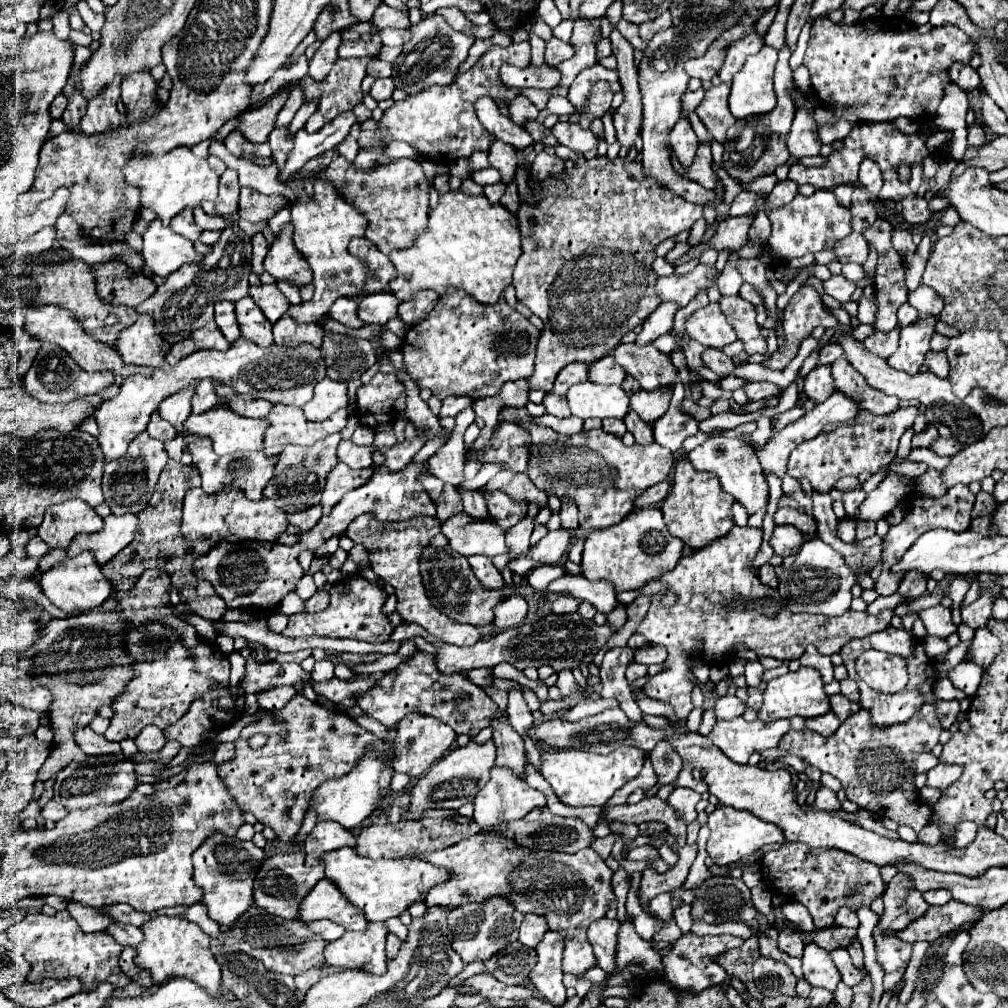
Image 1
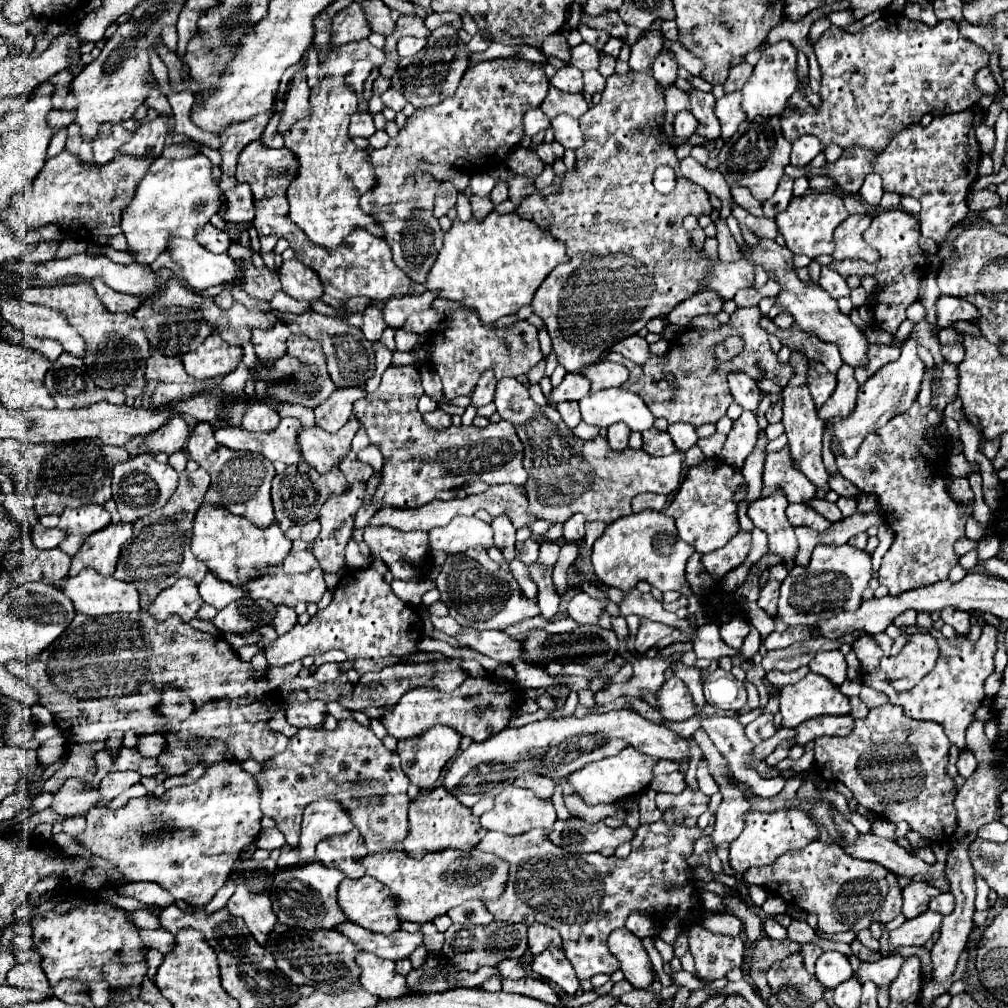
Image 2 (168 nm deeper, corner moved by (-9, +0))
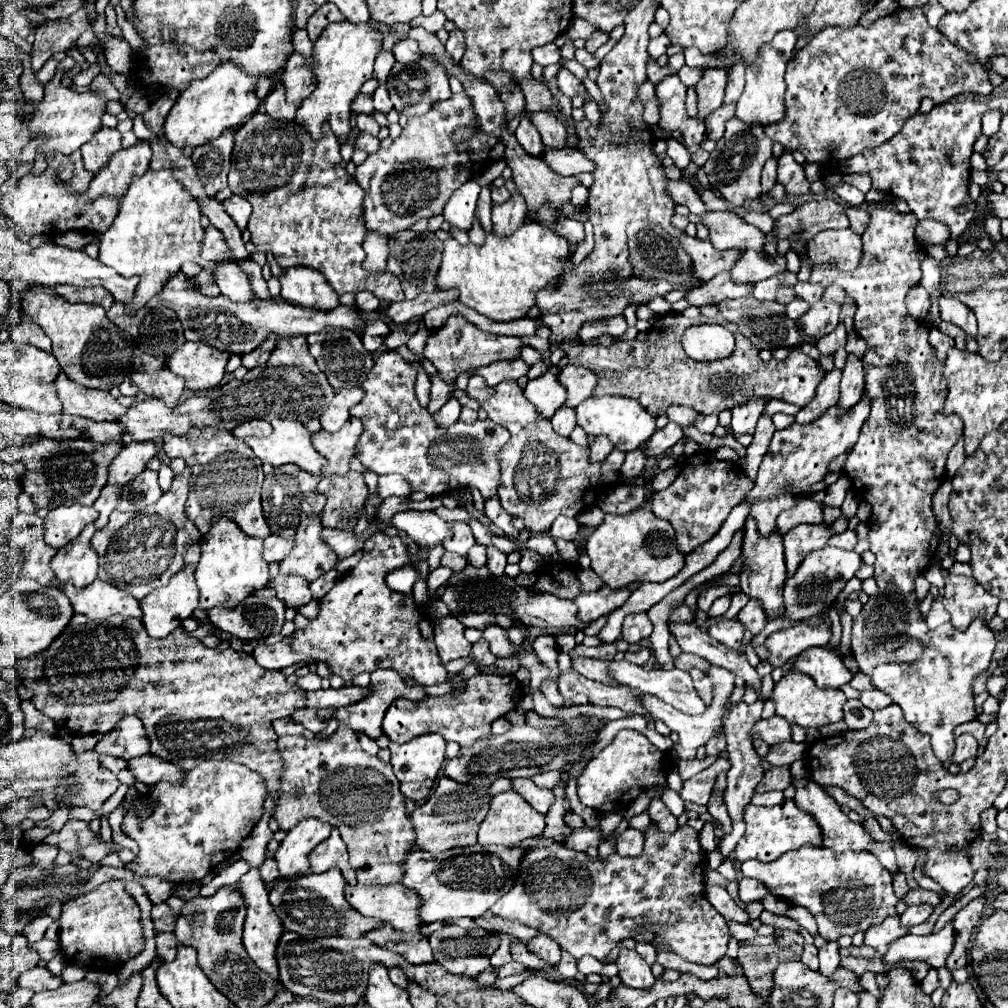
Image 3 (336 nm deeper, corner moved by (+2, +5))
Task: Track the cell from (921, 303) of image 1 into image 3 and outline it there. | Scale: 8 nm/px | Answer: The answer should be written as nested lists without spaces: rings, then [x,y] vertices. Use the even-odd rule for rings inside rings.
[[[942,295],[938,299],[938,303],[940,303],[940,319],[942,321],[954,323],[960,329],[964,329],[966,335],[976,337],[976,317],[964,303],[960,303],[952,295]]]

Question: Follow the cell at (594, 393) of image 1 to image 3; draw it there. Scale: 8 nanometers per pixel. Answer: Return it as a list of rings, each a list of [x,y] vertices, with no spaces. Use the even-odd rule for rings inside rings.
[[[588,397],[576,407],[576,421],[588,435],[606,435],[616,449],[632,451],[648,441],[656,429],[656,419],[630,397]]]

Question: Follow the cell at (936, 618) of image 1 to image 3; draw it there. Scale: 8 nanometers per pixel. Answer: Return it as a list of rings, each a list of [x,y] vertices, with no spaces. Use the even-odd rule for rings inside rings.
[[[948,575],[942,605],[952,617],[950,623],[956,629],[966,629],[980,615],[992,617],[998,607],[998,597],[984,591],[972,577]]]

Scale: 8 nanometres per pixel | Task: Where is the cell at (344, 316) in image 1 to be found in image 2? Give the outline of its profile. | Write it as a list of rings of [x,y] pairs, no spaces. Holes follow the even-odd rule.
[[[369,306],[365,312],[363,312],[363,334],[365,338],[369,338],[371,342],[379,342],[383,330],[387,328],[387,324],[383,322],[383,316],[381,316],[381,310],[377,306]]]

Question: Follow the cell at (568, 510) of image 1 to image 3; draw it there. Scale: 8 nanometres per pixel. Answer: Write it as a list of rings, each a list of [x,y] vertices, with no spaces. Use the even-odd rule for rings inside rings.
[[[560,515],[554,523],[552,523],[552,529],[550,529],[550,535],[554,539],[566,539],[566,541],[574,541],[578,537],[578,521],[572,519],[572,517],[564,517]]]

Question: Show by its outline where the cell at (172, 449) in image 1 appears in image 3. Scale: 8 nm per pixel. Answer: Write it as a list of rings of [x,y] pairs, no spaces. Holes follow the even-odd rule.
[[[162,463],[160,469],[158,469],[158,477],[160,477],[160,487],[162,487],[164,491],[168,491],[168,489],[170,489],[170,483],[172,483],[172,477],[174,477],[174,471],[170,469],[170,465]]]

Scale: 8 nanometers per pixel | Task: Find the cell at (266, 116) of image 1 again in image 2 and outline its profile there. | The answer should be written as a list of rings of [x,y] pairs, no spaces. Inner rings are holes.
[[[297,74],[293,78],[293,82],[289,84],[289,92],[283,100],[285,110],[283,110],[283,118],[279,124],[279,130],[285,132],[289,130],[295,122],[307,118],[311,114],[311,104],[309,104],[309,86],[305,80],[305,74]]]

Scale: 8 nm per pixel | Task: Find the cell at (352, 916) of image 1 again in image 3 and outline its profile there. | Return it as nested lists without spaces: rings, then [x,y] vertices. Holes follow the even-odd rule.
[[[346,885],[346,901],[364,917],[380,919],[398,931],[418,933],[420,897],[400,885]]]

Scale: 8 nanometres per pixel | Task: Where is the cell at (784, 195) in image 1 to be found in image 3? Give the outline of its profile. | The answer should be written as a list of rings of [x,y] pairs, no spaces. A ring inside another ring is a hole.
[[[772,157],[766,161],[766,165],[762,169],[762,193],[768,195],[770,189],[774,187],[774,183],[776,183],[776,159]]]

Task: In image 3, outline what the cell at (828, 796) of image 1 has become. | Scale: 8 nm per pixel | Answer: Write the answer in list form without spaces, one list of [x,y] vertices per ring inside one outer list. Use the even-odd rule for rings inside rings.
[[[916,887],[916,889],[910,889],[904,899],[902,899],[906,905],[920,905],[920,903],[930,903],[930,905],[938,905],[940,899],[934,891],[926,891],[922,887]]]

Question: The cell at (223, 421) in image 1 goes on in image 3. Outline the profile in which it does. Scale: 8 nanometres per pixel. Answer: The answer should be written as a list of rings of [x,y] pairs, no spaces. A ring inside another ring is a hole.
[[[272,419],[272,435],[268,437],[246,437],[246,445],[260,457],[272,465],[296,463],[308,473],[320,475],[320,467],[326,463],[320,453],[310,443],[310,433],[302,427],[300,421],[294,419]]]

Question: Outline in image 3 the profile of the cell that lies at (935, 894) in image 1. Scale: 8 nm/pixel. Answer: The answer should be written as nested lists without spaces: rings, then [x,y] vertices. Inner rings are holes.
[[[932,905],[908,907],[908,909],[902,913],[900,923],[908,925],[908,927],[912,927],[912,925],[916,925],[916,923],[924,923],[924,921],[926,921],[926,919],[932,915],[932,911],[934,911],[934,907],[932,907]]]

